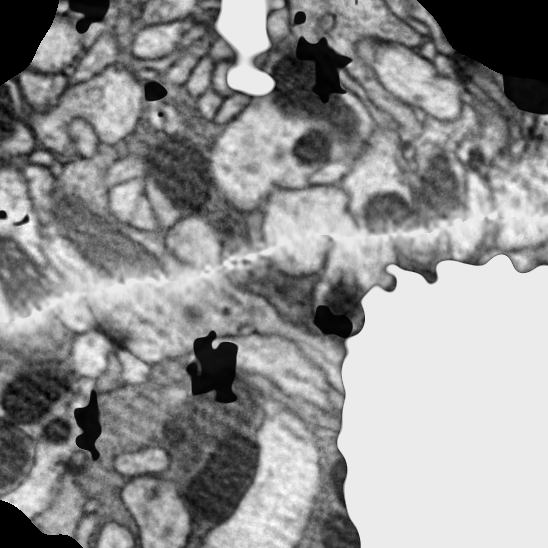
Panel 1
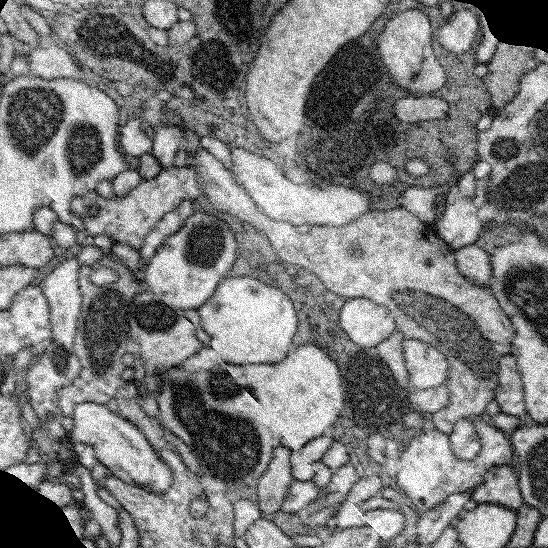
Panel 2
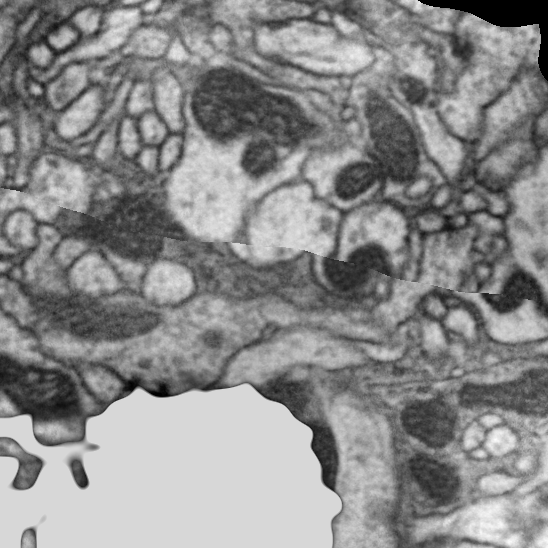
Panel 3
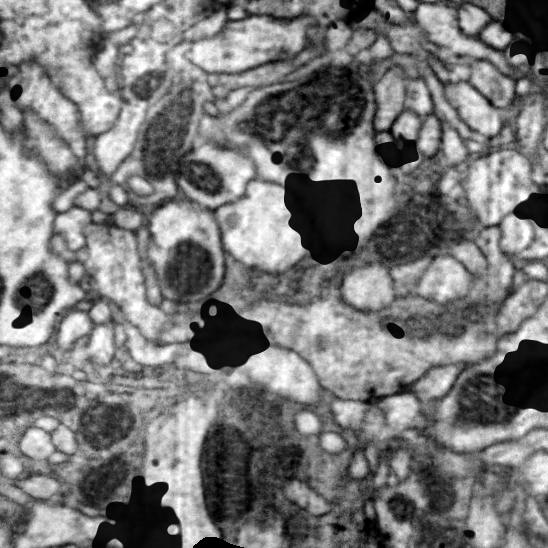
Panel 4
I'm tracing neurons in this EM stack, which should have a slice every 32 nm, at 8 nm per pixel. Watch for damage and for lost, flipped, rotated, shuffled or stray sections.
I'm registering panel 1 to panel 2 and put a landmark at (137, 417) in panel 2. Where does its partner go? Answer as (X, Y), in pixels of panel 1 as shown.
(395, 109)

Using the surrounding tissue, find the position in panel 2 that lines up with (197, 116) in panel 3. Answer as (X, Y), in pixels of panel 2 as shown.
(259, 449)

